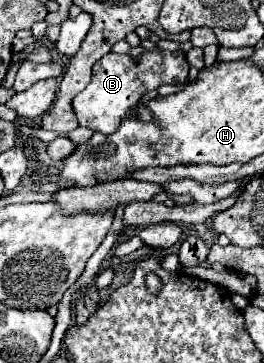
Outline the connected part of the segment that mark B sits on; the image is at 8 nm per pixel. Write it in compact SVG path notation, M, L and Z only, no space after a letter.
M144 51L138 61L132 61L128 55L108 53L92 69L92 79L84 91L80 91L72 105L78 115L80 127L88 127L100 133L114 133L118 123L128 117L140 103L146 91L158 89L160 85L180 85L188 81L188 69L184 51Z

